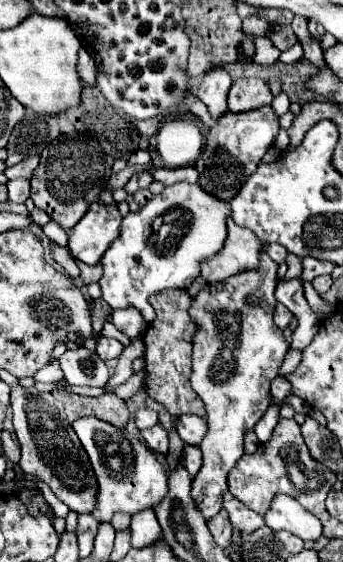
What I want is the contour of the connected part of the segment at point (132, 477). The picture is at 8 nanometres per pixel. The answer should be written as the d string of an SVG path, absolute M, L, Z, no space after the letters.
M79 417L71 425L81 439L99 481L99 507L93 511L97 521L111 521L115 511L133 515L139 509L155 507L159 499L163 499L167 493L167 473L153 451L147 449L137 437L97 417Z

